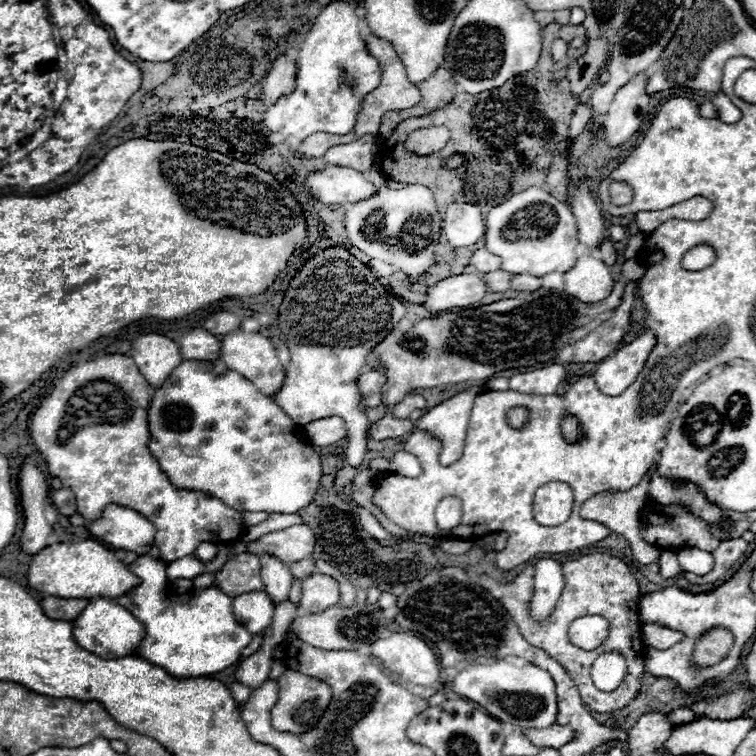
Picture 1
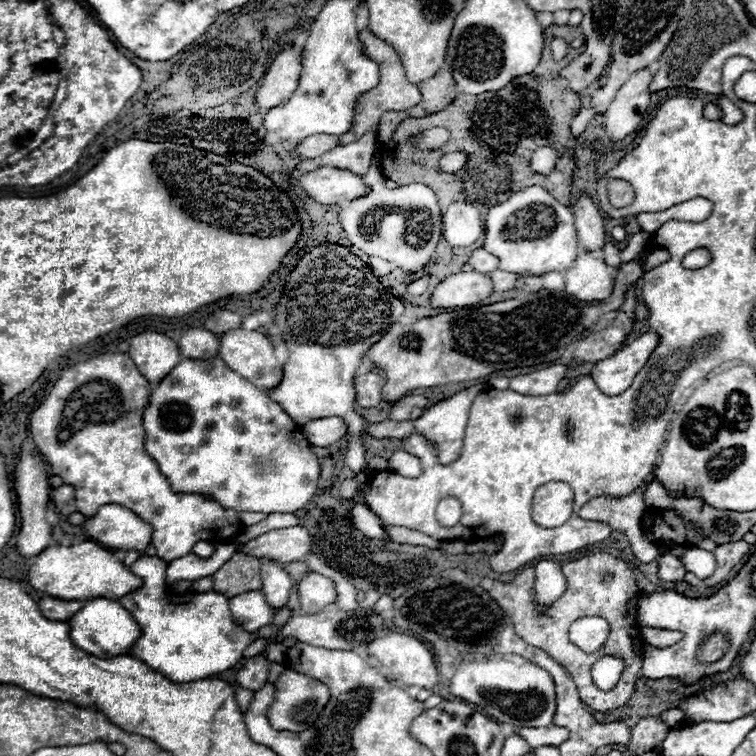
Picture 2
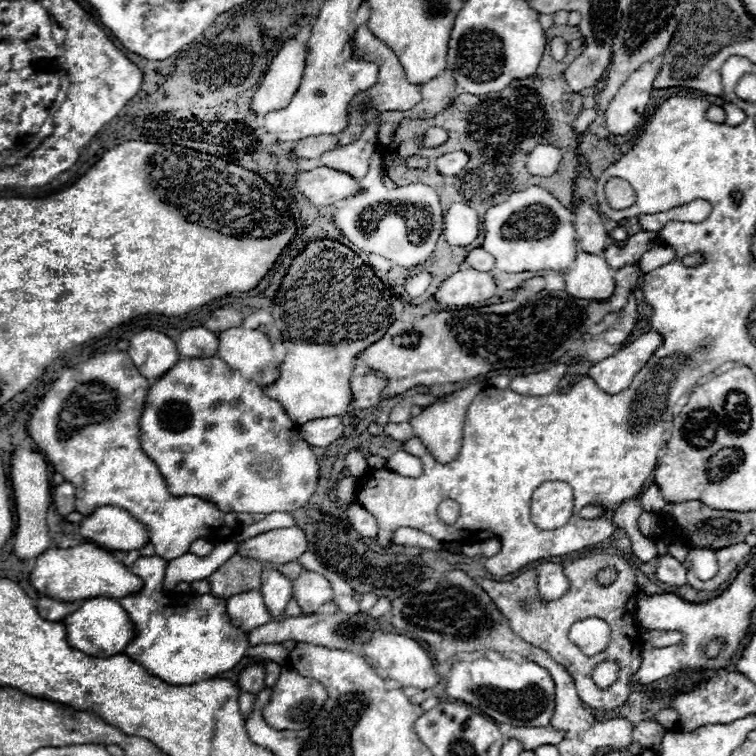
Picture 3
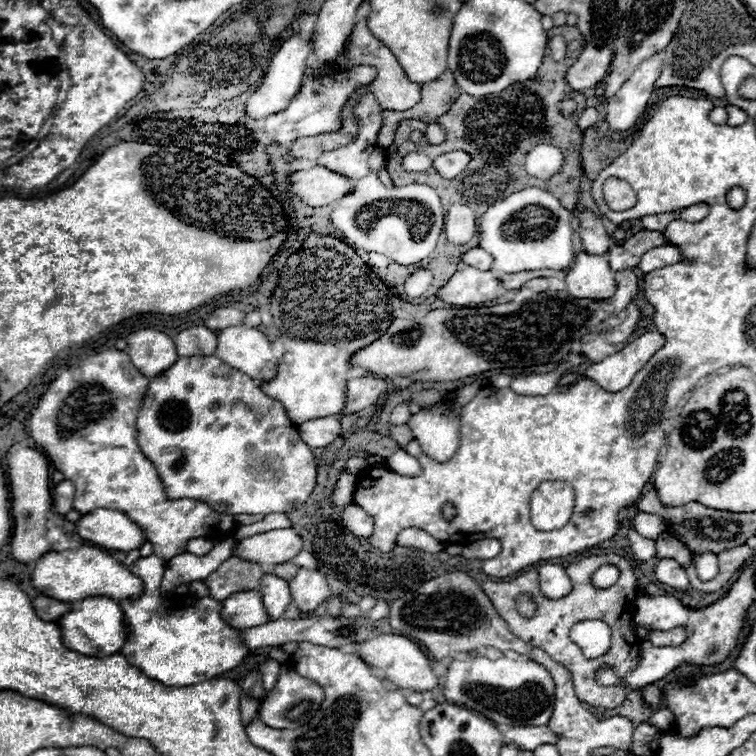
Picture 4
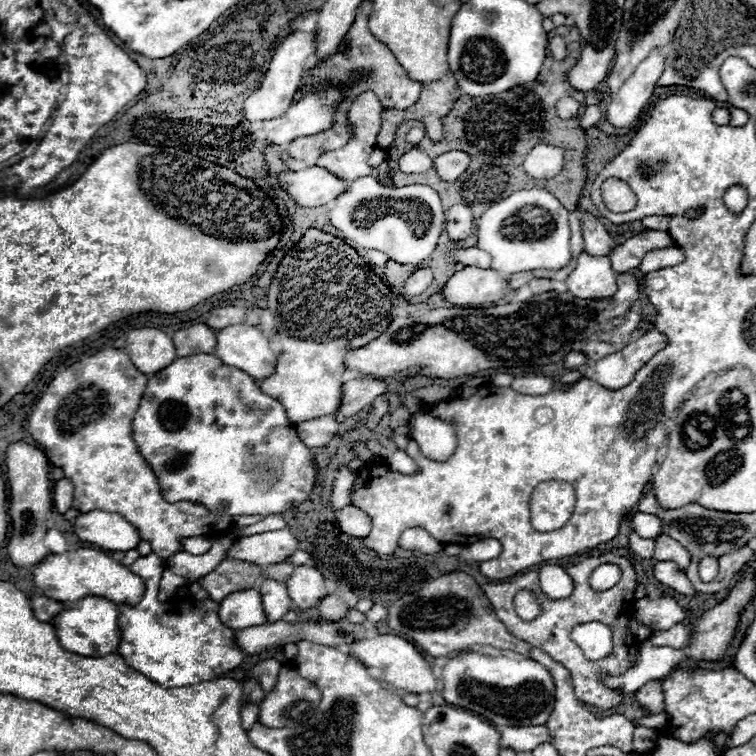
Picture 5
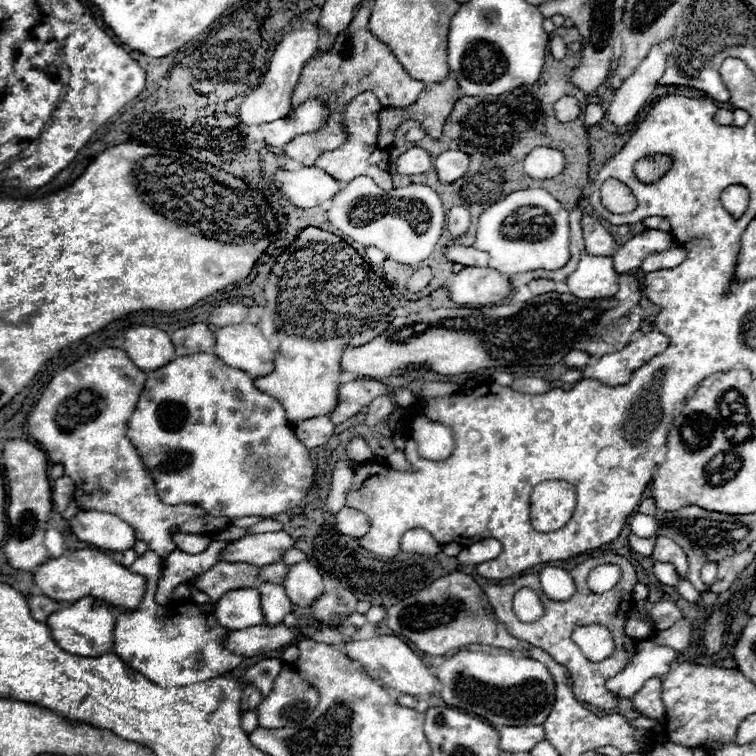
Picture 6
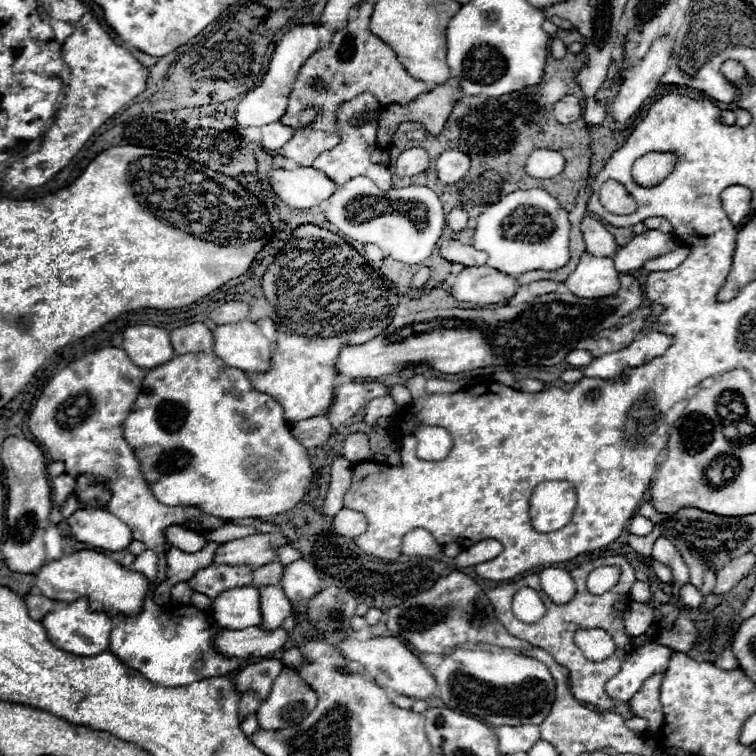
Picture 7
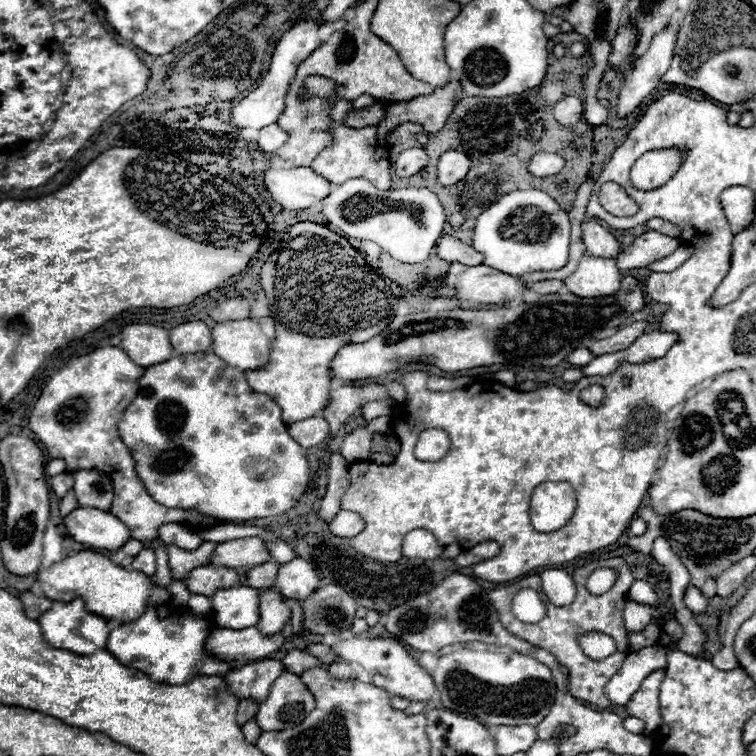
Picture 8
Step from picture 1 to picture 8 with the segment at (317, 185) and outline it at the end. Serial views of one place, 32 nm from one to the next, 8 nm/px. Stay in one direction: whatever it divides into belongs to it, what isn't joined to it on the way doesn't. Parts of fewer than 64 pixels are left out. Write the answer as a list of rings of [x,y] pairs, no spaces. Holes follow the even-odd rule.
[[[292,168],[264,172],[264,184],[272,198],[290,210],[304,210],[322,202],[330,192],[332,184],[316,174],[312,168]]]

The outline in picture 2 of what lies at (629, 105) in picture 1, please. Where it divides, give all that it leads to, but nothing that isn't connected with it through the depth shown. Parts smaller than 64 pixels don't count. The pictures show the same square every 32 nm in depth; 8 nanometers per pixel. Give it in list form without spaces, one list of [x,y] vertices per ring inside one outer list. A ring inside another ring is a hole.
[[[650,68],[636,72],[636,76],[630,76],[628,84],[624,84],[616,98],[612,100],[608,112],[604,114],[604,128],[612,144],[630,136],[646,116],[650,104],[648,92],[650,80],[652,80]]]

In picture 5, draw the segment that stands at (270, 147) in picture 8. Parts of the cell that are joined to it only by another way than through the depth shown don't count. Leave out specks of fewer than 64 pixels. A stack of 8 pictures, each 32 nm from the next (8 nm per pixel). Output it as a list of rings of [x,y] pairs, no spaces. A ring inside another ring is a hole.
[[[326,86],[324,90],[318,90],[318,92],[306,90],[306,94],[298,102],[292,102],[292,106],[282,116],[266,120],[264,122],[264,132],[266,132],[266,136],[272,144],[280,144],[280,146],[292,142],[298,136],[312,136],[312,134],[324,132],[334,124],[336,108],[340,106],[340,102],[344,98],[346,98],[346,92],[338,86]]]

